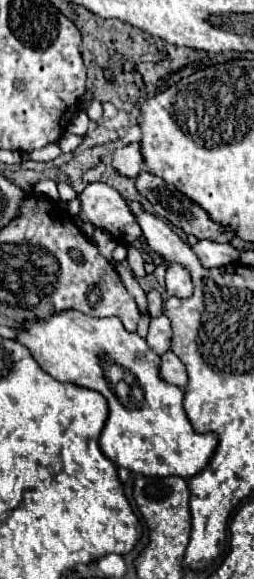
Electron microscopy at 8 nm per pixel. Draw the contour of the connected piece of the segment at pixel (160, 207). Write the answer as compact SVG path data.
M142 170L140 176L136 178L136 188L138 188L138 192L140 192L144 198L150 200L154 212L156 212L160 218L168 220L168 222L174 224L176 228L182 228L186 234L194 234L198 240L230 242L230 240L236 238L236 230L234 230L232 226L226 226L226 224L214 222L202 206L198 206L196 202L192 202L188 196L184 196L176 186L166 184L162 178L158 178L158 176L154 176L154 174Z

